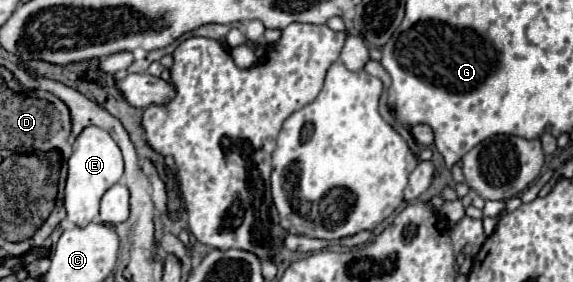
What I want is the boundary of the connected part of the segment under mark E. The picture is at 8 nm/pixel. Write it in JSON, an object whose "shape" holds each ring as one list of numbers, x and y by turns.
{"shape":[[87,126,73,142,73,154,69,156,69,176,65,184,65,210,67,220,75,226,87,226,99,216,99,200,107,188,119,182,123,176,123,158,115,140,99,126]]}

